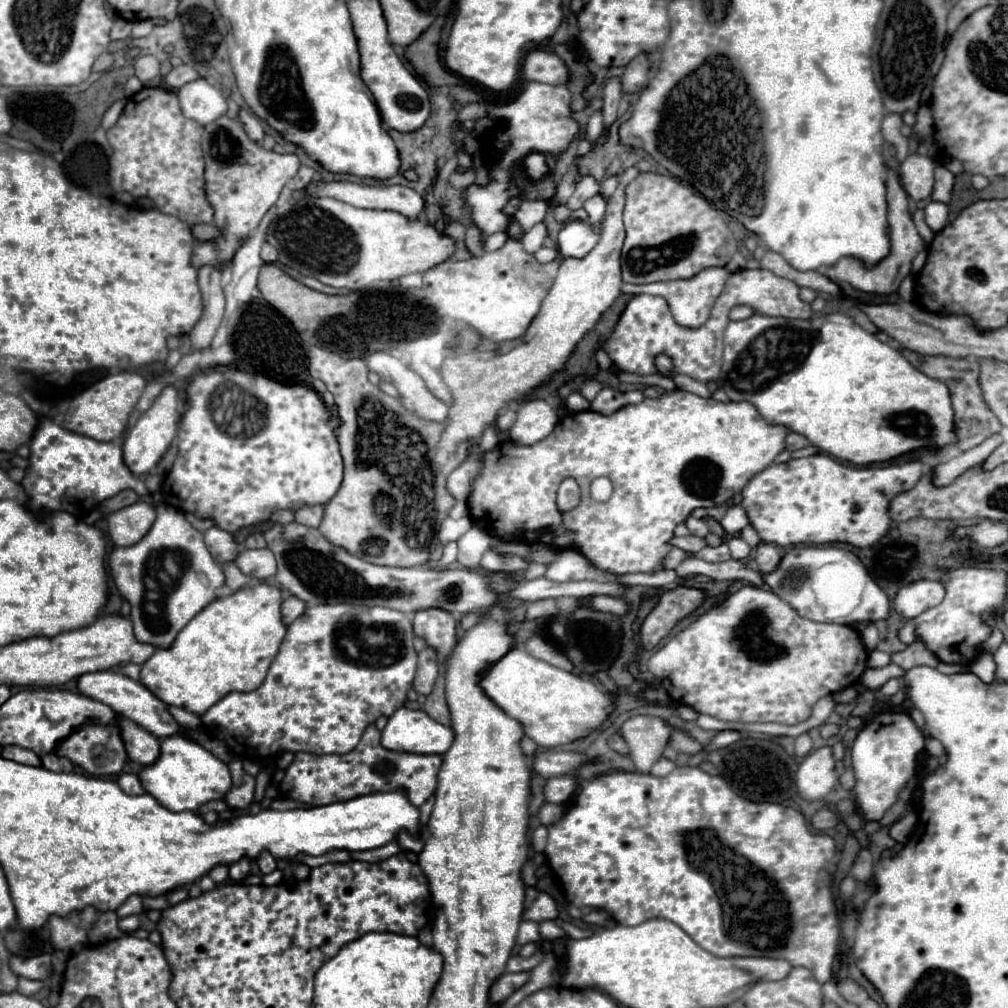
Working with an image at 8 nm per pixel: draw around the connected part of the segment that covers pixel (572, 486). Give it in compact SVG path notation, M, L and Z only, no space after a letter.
M565 479L557 491L557 509L561 513L571 511L579 503L579 485L573 479Z

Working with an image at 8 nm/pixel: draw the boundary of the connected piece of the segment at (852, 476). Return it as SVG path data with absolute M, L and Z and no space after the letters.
M817 453L803 459L789 459L787 463L771 465L755 475L745 489L741 491L741 505L747 511L749 523L759 533L763 543L775 543L779 547L787 545L825 545L825 543L849 543L853 547L865 549L873 547L889 529L889 501L903 493L905 489L913 489L921 479L923 465L919 461L907 461L903 465L885 465L885 467L849 467L825 453Z

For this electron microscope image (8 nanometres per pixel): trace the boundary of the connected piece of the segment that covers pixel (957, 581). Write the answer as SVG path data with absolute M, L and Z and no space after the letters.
M961 567L947 571L943 577L945 583L945 599L927 611L923 611L919 617L909 619L901 631L899 637L903 643L913 643L915 635L921 635L927 649L931 649L941 661L945 663L971 663L977 657L979 645L989 637L991 627L987 627L981 621L981 613L993 611L1005 601L1005 573L993 571L993 569L979 569L979 567Z

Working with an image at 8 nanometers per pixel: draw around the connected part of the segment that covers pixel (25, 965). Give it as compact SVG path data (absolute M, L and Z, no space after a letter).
M43 953L39 957L27 957L27 959L11 955L9 967L19 977L41 979L43 981L43 979L49 979L49 975L51 975L51 955Z

